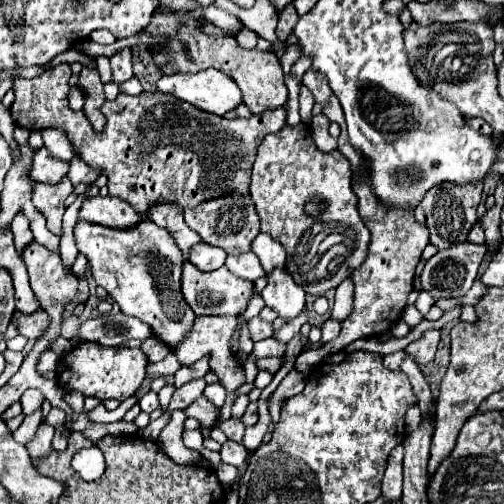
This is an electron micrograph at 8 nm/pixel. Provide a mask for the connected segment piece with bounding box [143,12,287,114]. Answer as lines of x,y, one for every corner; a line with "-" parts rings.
155,12
151,22
147,24
147,28
143,30
149,36
167,38
167,42
151,44
147,48
157,68
163,68
163,64
175,64
175,68
179,68
179,72
185,72
185,74
199,72
209,66
219,68
221,72
225,72
227,76
231,76
237,82
237,86
243,92
243,102
247,104
247,108
253,114
259,114
267,108
279,108
287,102
287,86
283,82
281,62
273,52
261,52
257,48
253,48
253,50
241,48
237,44
235,36
209,36
201,28
201,22
203,22
201,18
191,16
187,22
183,22
185,16
189,16
189,12
185,12
185,14

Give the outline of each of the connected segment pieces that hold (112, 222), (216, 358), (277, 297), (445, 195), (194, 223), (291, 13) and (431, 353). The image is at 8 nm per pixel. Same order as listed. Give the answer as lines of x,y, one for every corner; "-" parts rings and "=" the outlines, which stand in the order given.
95,196
83,202
79,218
95,224
105,224
109,228
129,228
143,220
127,202
109,196
=
197,316
195,324
191,326
191,332
187,332
187,336
173,348
177,360
181,364
185,364
185,366
189,362
197,362
203,356
209,356
209,364
211,364
213,372
221,378
221,384
227,388
227,400
225,400
225,404
223,404
223,408
219,412
219,422
223,422
223,420
227,420
231,416
231,406
233,406
233,400
237,398
235,390
245,382
243,368
235,366
233,354
229,352
229,338
231,338
236,325
237,317
235,316
=
273,270
267,276
267,286
261,292
265,306
277,312
283,320
293,320
305,310
305,292
291,280
285,270
=
479,182
479,184
439,184
425,192
423,200
415,208
415,218
417,218
417,222
421,222
429,228
431,242
439,250
449,248
451,244
467,240
467,234
477,220
475,214
477,214
477,206
481,202
481,194
483,194
483,182
=
217,198
205,204
199,204
193,210
185,210
185,222
191,230
195,230
205,244
219,246
227,254
243,254
251,250
253,238
259,234
259,216
255,212
253,204
237,206
233,202
227,202
225,198
=
289,4
287,8
283,8
283,12
279,12
279,26
277,26
277,36
279,36
279,40
281,40
281,42
285,42
285,38
291,34
293,26
297,24
297,20
299,20
299,16
297,16
297,12
295,12
293,4
=
427,330
419,340
411,342
405,352
413,358
417,366
427,366
435,358
435,350
439,344
439,330

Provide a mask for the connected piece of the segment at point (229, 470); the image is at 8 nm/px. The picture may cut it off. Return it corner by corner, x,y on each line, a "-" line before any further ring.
222,463
218,470
216,469
217,476
221,483
232,485
238,478
238,469
234,466

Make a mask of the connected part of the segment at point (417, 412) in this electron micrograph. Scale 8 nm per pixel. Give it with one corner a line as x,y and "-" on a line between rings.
417,405
410,406
405,415
405,426
408,433
419,427
422,419
421,410

